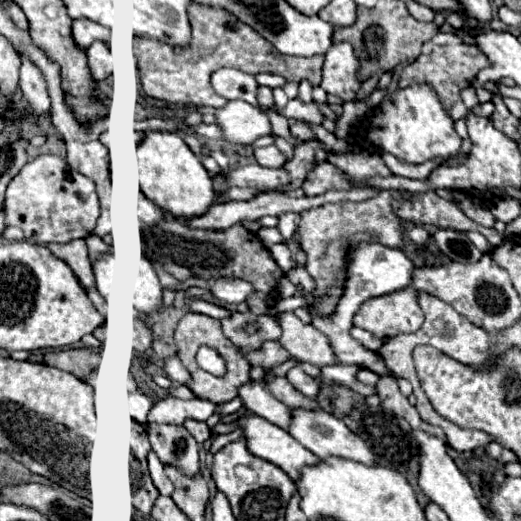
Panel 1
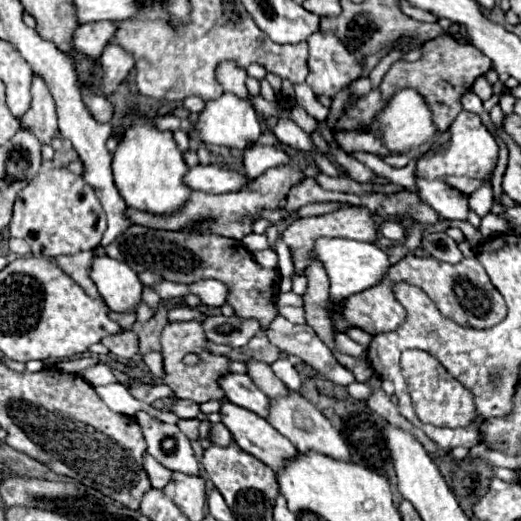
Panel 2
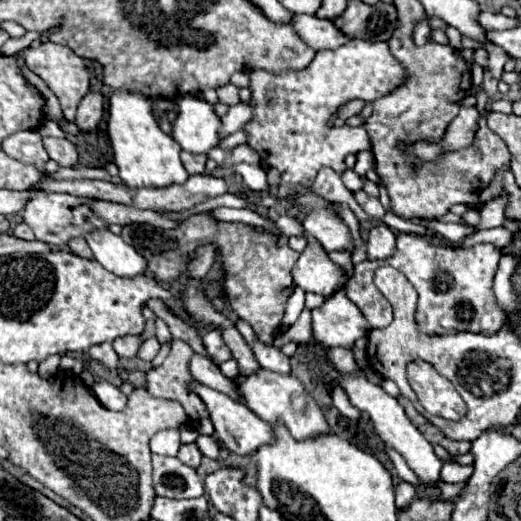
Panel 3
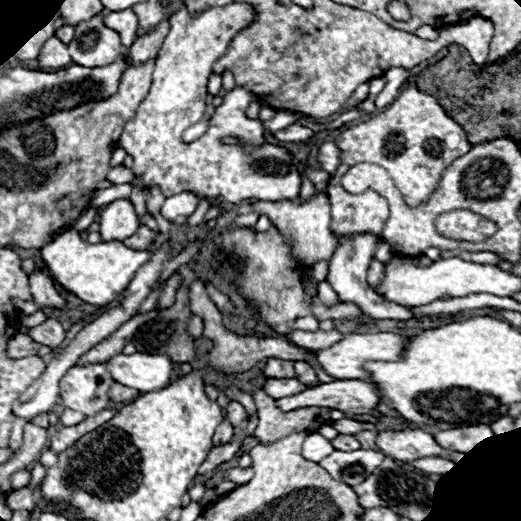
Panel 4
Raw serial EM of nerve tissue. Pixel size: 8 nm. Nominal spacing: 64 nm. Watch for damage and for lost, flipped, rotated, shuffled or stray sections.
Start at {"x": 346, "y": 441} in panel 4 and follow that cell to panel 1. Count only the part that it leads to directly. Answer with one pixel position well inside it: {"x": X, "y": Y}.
{"x": 200, "y": 432}

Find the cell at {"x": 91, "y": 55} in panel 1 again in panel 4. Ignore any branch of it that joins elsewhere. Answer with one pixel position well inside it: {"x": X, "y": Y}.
{"x": 45, "y": 295}

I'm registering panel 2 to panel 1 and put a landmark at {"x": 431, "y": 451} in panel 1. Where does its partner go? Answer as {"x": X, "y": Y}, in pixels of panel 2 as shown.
{"x": 410, "y": 453}

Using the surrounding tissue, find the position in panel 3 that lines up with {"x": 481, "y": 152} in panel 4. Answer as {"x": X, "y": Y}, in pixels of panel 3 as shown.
{"x": 501, "y": 350}

